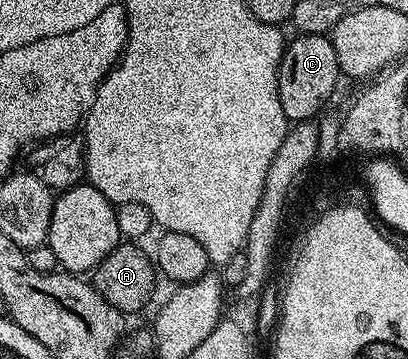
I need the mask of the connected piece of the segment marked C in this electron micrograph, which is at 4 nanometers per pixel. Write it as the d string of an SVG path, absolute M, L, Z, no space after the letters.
M300 33L286 42L279 64L279 94L281 107L288 122L307 123L323 109L323 104L335 93L335 84L341 81L337 51L333 51L330 36L321 33Z

